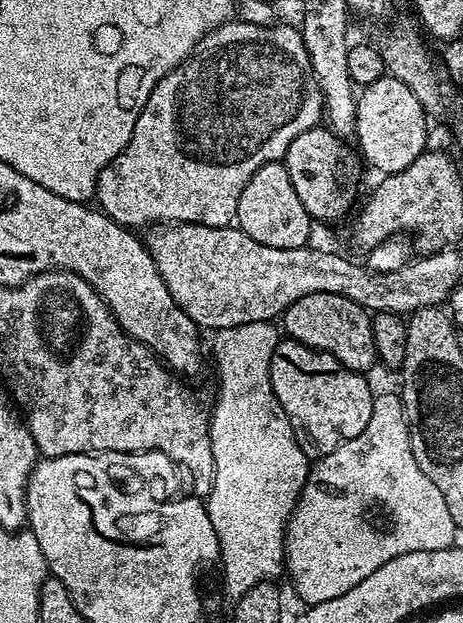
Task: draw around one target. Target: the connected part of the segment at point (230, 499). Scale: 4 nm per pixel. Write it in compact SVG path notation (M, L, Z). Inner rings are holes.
M251 321L247 325L235 325L231 329L223 329L212 336L213 355L217 358L217 404L211 407L209 416L209 436L211 437L211 453L215 457L215 485L211 485L211 493L207 497L205 508L211 517L211 529L215 529L215 537L219 541L219 567L225 570L225 595L229 601L236 601L249 592L252 587L266 581L276 580L277 574L282 574L285 566L285 531L289 528L289 521L293 518L293 511L297 507L297 498L301 495L303 485L309 476L311 461L299 449L299 441L295 441L295 433L291 429L291 421L287 413L283 413L283 405L275 397L271 389L271 357L275 353L279 342L279 331L273 328L272 322Z

